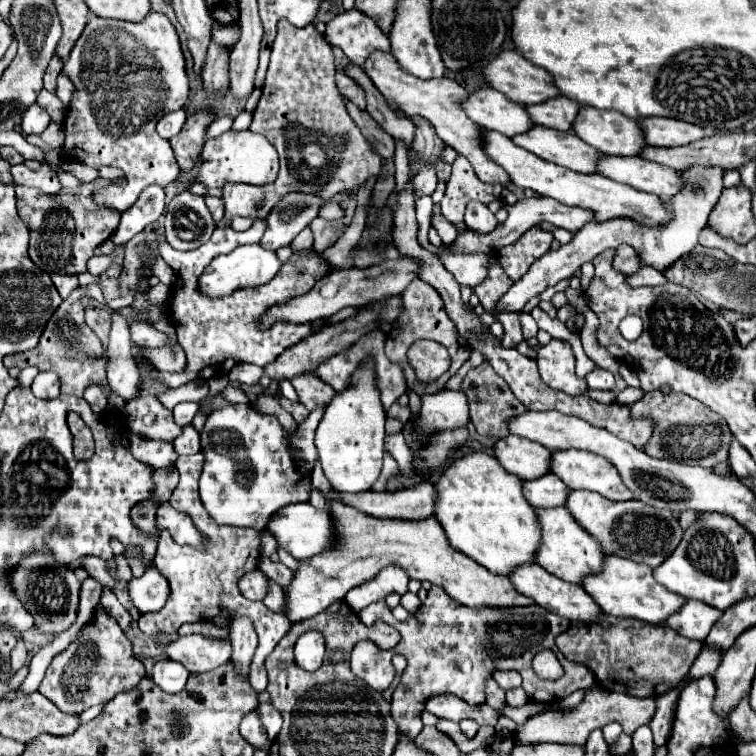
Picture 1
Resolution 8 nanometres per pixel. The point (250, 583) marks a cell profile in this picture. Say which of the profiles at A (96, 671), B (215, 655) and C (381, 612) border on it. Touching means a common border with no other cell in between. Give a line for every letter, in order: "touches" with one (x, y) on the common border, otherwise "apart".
A: apart
B: apart
C: apart

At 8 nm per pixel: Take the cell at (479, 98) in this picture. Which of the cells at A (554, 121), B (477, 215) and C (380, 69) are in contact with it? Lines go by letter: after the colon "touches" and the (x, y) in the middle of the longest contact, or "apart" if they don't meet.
A: touches (528, 114)
B: apart
C: touches (465, 111)

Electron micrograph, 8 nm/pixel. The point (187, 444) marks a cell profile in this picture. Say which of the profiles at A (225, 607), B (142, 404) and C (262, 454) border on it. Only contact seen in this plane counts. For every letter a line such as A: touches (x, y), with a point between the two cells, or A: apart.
A: touches (189, 454)
B: touches (178, 434)
C: touches (200, 441)

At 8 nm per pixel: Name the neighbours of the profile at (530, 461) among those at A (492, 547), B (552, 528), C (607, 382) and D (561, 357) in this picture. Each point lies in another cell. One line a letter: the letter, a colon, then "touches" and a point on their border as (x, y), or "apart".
A: touches (505, 469)
B: apart
C: apart
D: apart

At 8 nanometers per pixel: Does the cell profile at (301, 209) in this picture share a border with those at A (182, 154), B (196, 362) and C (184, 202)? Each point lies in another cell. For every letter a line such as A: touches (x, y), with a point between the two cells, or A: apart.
A: apart
B: touches (263, 231)
C: apart

